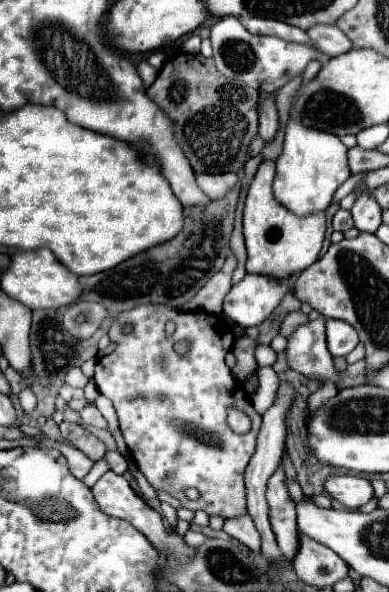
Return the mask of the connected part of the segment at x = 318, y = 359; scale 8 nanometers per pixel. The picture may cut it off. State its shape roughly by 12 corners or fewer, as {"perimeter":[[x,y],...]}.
{"perimeter":[[325,317],[287,337],[287,365],[309,379],[337,383]]}

